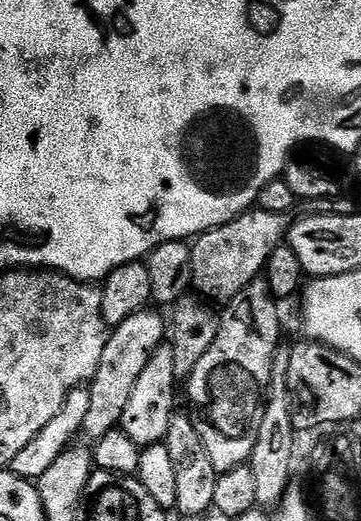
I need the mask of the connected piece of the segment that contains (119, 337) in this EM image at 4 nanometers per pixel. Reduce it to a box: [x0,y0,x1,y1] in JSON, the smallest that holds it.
[81,310,167,442]

